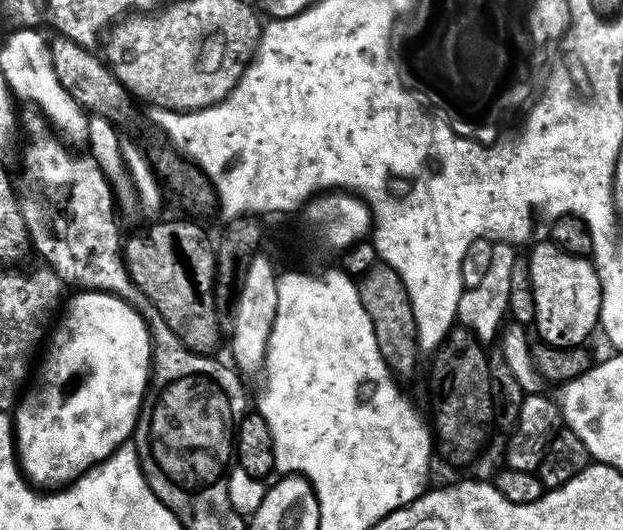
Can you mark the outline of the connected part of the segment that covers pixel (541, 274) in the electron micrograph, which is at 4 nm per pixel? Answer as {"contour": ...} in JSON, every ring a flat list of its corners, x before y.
{"contour":[[544,240,540,246,532,245,531,276,529,276,535,330,542,341,549,346,574,350,584,345,583,341,597,330,599,326,599,305,602,303,602,285,598,272,586,257,569,254,550,240]]}

